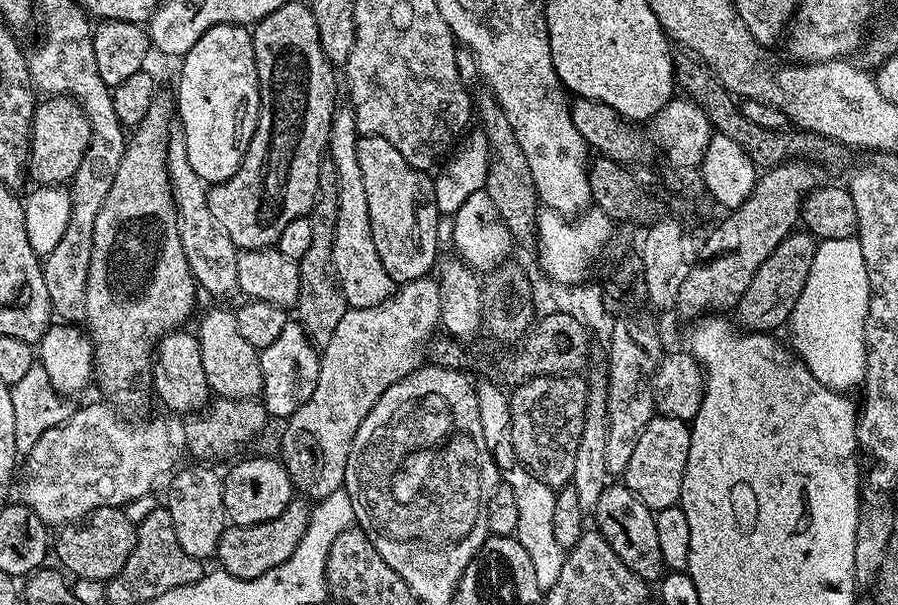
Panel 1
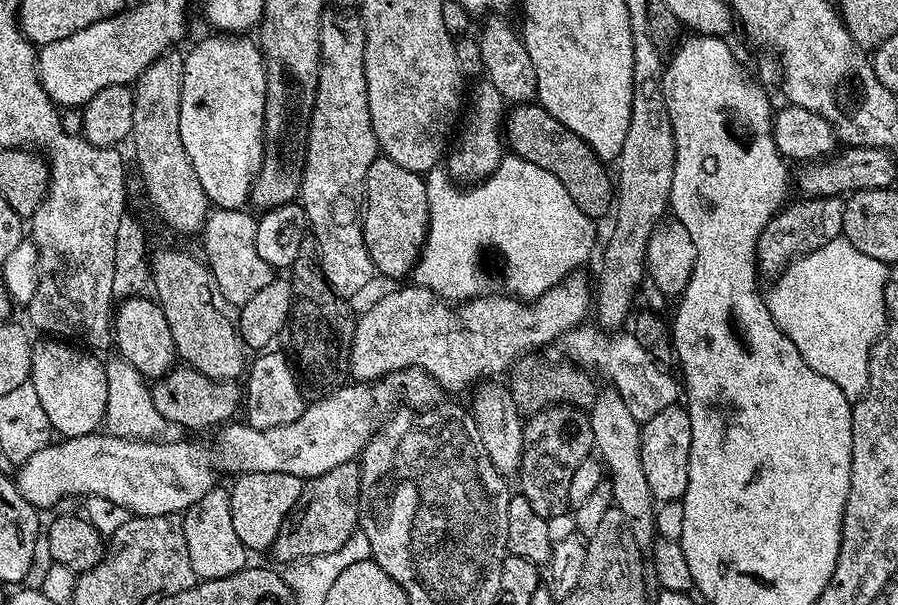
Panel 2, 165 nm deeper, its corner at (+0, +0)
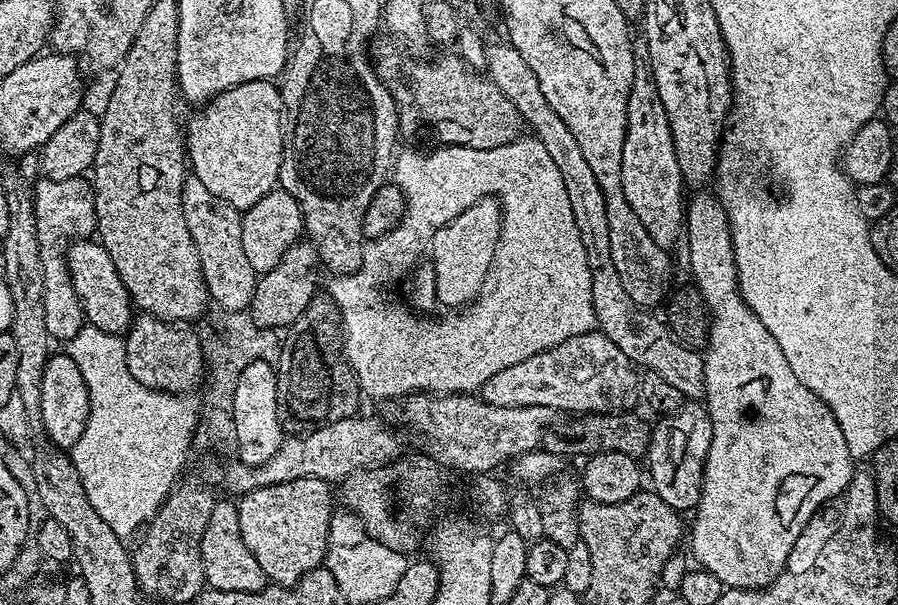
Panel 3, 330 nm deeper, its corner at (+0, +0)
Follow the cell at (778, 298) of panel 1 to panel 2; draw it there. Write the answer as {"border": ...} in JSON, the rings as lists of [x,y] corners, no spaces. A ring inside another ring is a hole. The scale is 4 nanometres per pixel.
{"border":[[[820,196],[800,199],[798,204],[789,203],[773,216],[765,228],[760,231],[760,237],[756,243],[756,263],[759,271],[764,272],[769,278],[775,278],[788,267],[789,263],[799,257],[820,250],[822,246],[839,239],[842,233],[844,202],[841,197]]]}

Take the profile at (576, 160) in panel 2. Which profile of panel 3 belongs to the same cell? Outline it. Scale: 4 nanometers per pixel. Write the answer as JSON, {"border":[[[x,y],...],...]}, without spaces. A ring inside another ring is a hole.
{"border":[[[380,44],[377,48],[375,45],[374,67],[396,103],[398,132],[401,137],[417,136],[424,140],[429,128],[437,145],[474,150],[490,150],[494,146],[506,146],[521,139],[523,132],[520,131],[525,131],[526,128],[524,119],[518,110],[514,110],[514,102],[510,102],[510,98],[506,98],[506,94],[502,94],[502,90],[498,90],[498,86],[494,86],[487,75],[469,68],[456,54],[436,56],[433,60],[415,60],[412,56],[400,56],[399,50],[395,48],[397,45],[392,44]]]}

